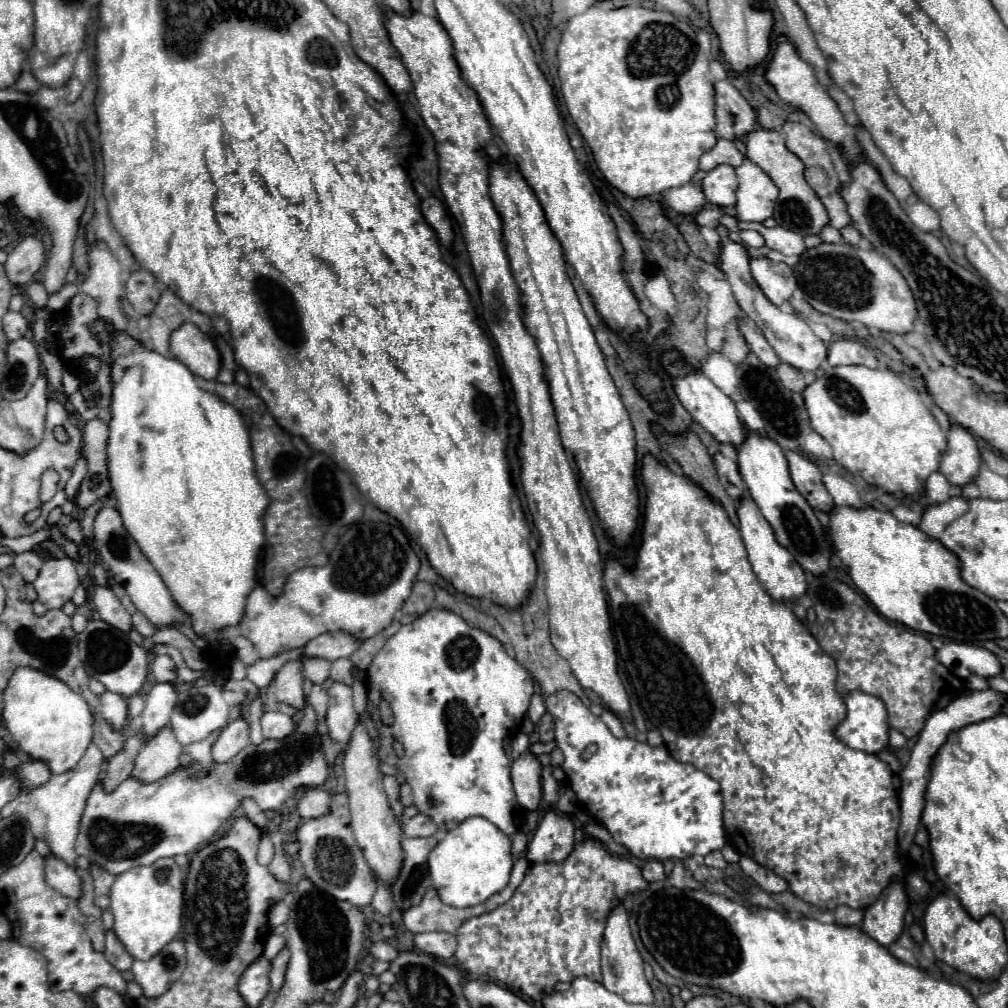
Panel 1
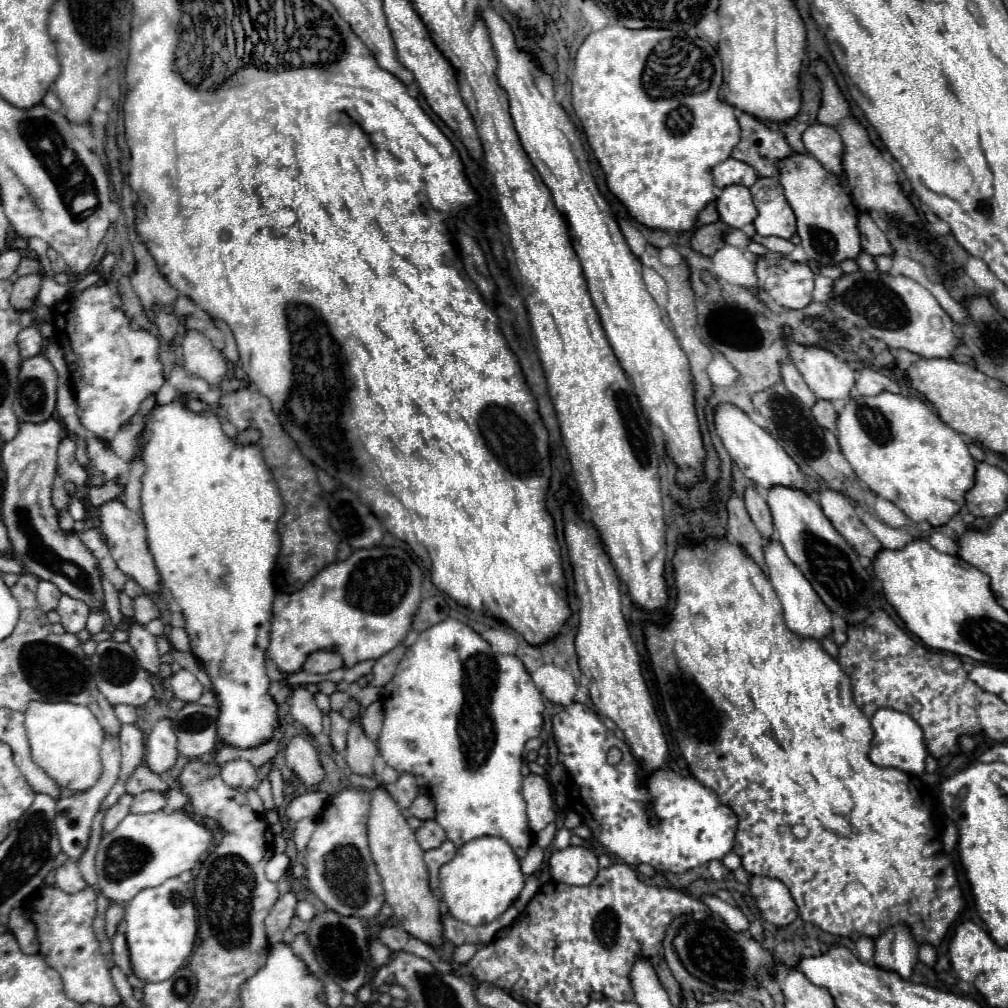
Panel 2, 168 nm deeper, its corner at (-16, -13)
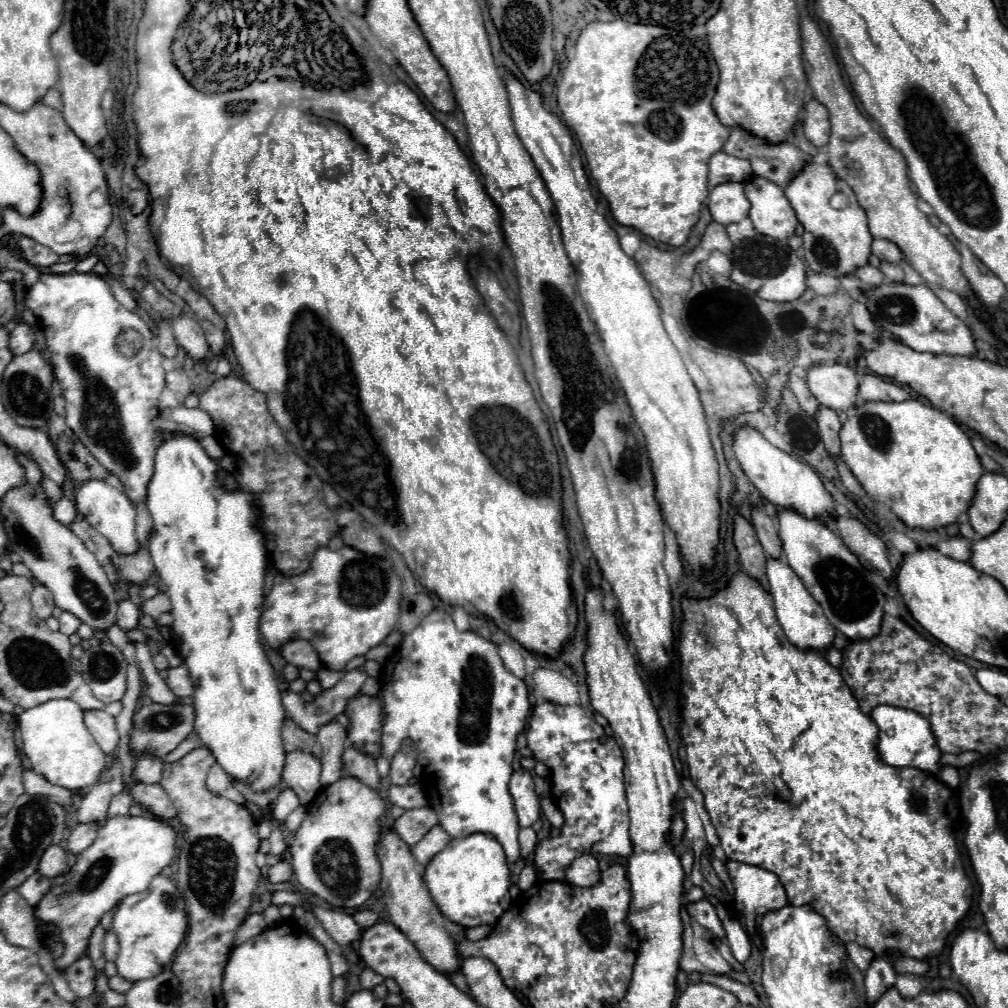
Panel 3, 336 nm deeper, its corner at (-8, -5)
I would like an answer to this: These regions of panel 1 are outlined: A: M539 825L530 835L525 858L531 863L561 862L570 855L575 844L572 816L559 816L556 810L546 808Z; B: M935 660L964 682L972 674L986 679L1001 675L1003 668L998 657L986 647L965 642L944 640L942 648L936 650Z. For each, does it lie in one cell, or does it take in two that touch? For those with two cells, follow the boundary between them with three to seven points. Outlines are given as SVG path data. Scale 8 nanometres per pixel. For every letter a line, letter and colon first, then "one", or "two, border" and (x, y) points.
A: one
B: one

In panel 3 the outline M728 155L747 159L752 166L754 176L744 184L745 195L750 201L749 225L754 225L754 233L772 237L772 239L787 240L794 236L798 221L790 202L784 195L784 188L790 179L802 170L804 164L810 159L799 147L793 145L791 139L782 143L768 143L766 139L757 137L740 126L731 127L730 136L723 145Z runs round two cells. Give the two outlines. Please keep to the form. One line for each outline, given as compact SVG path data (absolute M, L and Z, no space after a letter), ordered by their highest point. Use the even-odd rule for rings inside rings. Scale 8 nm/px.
M740 126L731 127L730 136L721 151L733 157L747 159L752 166L754 176L765 178L782 188L802 170L804 164L810 159L799 147L792 144L791 139L784 140L782 143L768 143L766 139L757 137L751 131Z
M753 176L744 184L744 190L751 205L748 223L754 225L754 233L785 241L794 236L798 221L784 195L784 188Z

